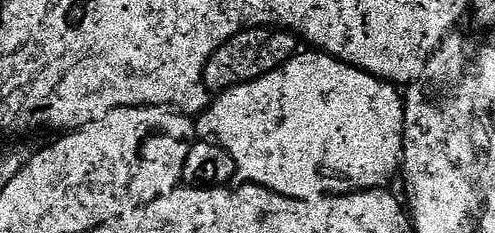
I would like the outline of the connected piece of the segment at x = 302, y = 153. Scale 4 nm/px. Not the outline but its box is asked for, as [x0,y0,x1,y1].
[199,49,405,199]

